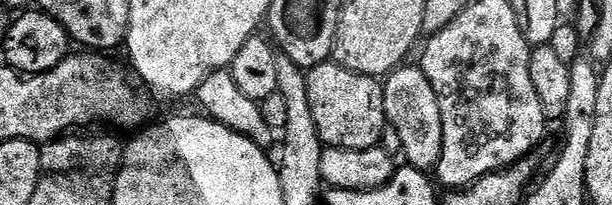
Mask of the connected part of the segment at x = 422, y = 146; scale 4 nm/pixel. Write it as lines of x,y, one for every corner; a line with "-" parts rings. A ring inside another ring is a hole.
400,66
386,77
383,84
385,114
390,128
397,130
403,147
401,156
410,167
430,173
441,158
443,135
441,134
441,110
437,106
437,94
429,86
422,68
418,66

